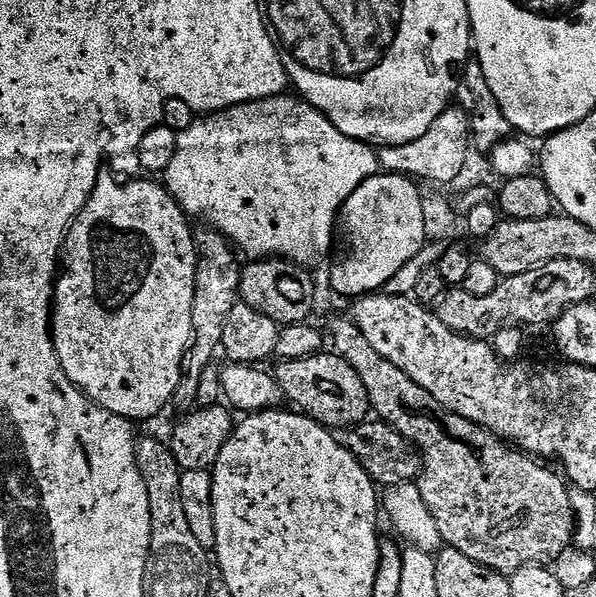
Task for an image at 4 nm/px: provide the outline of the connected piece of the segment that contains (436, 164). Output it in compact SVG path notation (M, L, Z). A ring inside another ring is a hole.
M451 105L432 121L432 129L408 145L384 147L377 152L378 163L383 172L413 177L418 181L436 182L443 185L453 184L454 178L463 167L464 157L471 147L470 118L463 107Z

